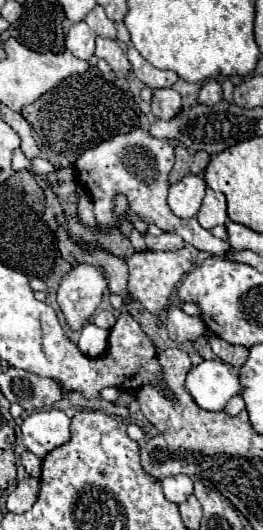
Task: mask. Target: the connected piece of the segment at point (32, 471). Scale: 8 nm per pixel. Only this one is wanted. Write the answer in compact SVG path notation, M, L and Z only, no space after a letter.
M26 451L26 453L23 453L21 457L22 465L25 468L26 472L33 478L39 480L41 477L42 459L30 451Z

